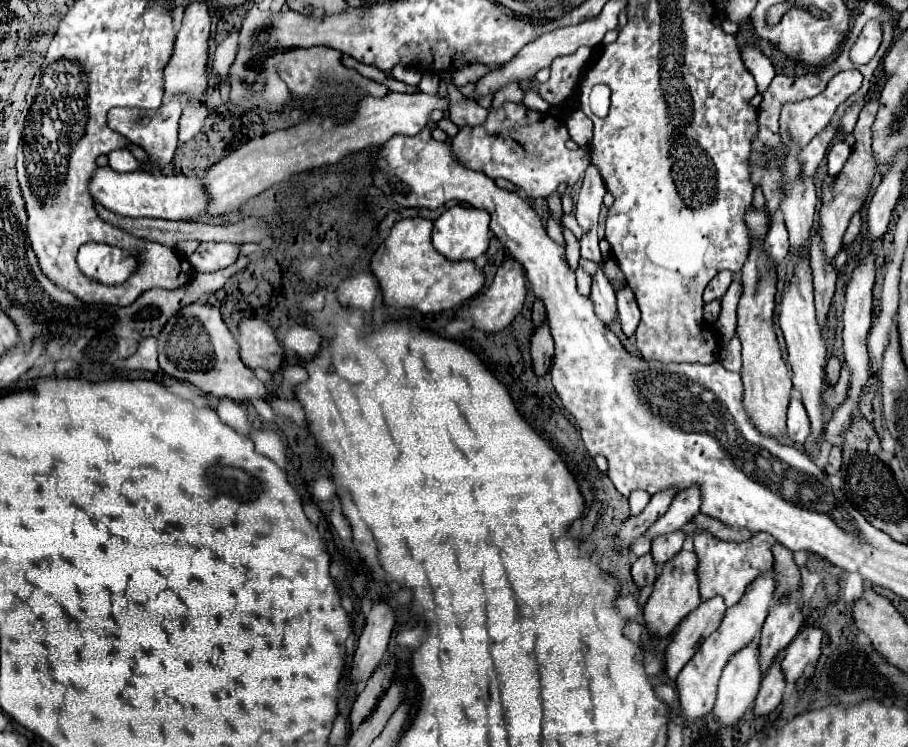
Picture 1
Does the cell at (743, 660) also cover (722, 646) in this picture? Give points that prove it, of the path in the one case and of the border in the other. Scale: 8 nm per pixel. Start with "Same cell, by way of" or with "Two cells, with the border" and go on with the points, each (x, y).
Two cells, with the border (713, 711), (718, 692), (719, 678), (729, 658), (749, 644), (751, 640), (759, 636)

